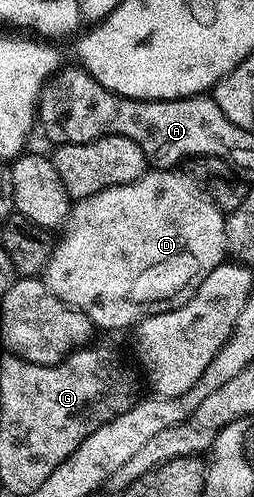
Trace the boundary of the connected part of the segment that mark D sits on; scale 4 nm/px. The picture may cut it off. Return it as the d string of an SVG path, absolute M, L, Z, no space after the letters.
M146 171L145 175L139 177L135 182L123 186L111 186L99 194L91 194L87 198L76 201L72 205L67 227L64 229L65 237L59 242L56 241L55 247L52 249L49 264L43 271L45 283L63 302L67 302L75 310L87 314L89 320L98 329L129 327L132 329L141 321L146 320L148 316L163 314L167 310L175 310L179 306L183 306L197 293L199 286L203 286L203 278L207 278L207 274L211 274L211 270L215 270L220 264L226 263L229 250L227 230L225 229L226 213L222 212L212 200L205 197L203 190L199 190L199 186L195 186L195 182L191 182L191 178L184 171L165 171L169 172Z

